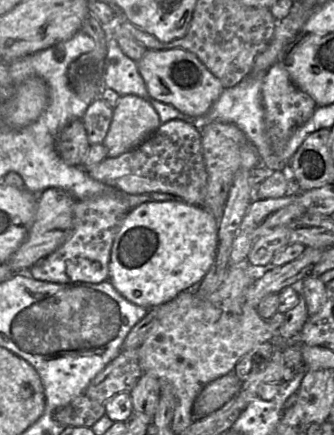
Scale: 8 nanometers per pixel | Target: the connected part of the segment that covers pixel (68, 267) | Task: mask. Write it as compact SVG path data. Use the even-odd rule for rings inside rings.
M104 194L76 200L69 236L51 254L34 263L27 274L51 283L100 283L108 280L112 244L129 210L123 195Z

